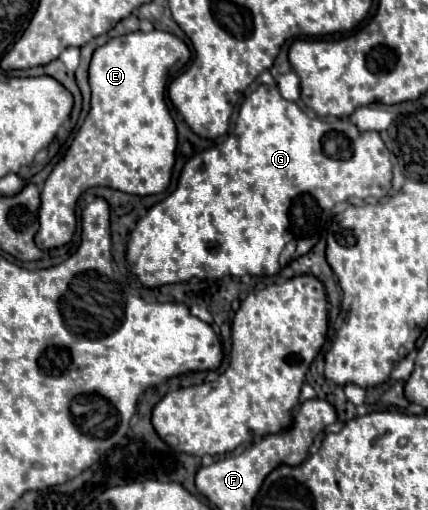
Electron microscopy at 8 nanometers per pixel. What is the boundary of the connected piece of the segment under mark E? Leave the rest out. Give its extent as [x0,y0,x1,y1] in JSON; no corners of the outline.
[34,29,190,249]

